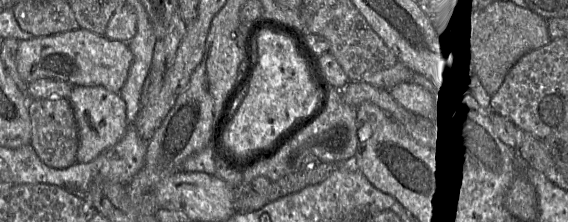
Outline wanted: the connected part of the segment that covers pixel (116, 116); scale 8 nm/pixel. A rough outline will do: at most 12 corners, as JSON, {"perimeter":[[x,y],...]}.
{"perimeter":[[73,86],[77,161],[90,162],[130,127],[125,101],[103,86]]}

